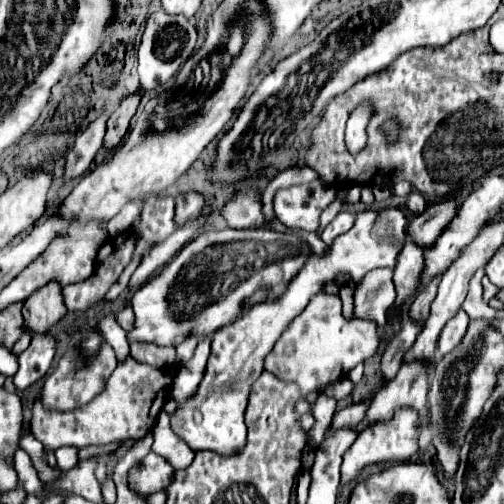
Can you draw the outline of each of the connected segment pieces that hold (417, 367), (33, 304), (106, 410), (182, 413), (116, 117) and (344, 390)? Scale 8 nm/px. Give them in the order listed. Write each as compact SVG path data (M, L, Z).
M413 362L413 366L401 366L397 376L373 396L367 418L357 426L357 430L361 432L367 424L375 420L389 420L393 410L401 406L411 406L415 410L425 408L429 376L431 370L425 370L421 362Z
M47 282L43 290L31 294L23 302L23 318L31 332L49 332L49 328L67 314L61 286Z
M127 356L113 370L109 382L105 384L105 390L97 394L93 402L77 410L71 410L71 412L45 410L45 406L41 406L41 396L37 396L33 402L31 434L39 438L47 448L53 448L53 450L59 446L83 448L83 446L103 446L117 440L137 440L145 436L157 422L159 410L169 398L167 394L173 386L175 374L177 374L175 366L157 368Z
M399 208L387 210L365 210L357 214L355 226L341 234L329 248L329 252L321 256L309 256L301 272L293 278L287 290L275 302L255 304L251 310L241 314L237 322L223 326L213 336L211 356L205 368L205 376L189 402L177 404L175 414L171 414L171 430L191 448L191 450L215 450L219 454L231 454L235 448L245 444L247 428L243 422L247 396L251 384L263 372L263 360L273 350L273 344L285 332L289 322L301 314L307 302L321 292L323 282L333 280L337 274L347 272L359 282L369 270L395 266L397 254L405 244L405 226L409 220Z
M141 92L127 94L121 100L119 108L109 116L109 120L107 120L107 134L105 134L105 148L107 150L113 150L113 148L117 148L121 144L123 136L129 130L129 122L133 118L139 102L141 102Z
M343 376L341 380L329 384L323 392L325 392L327 396L335 398L335 400L343 400L343 398L347 398L347 396L353 392L353 382L351 382L347 376Z

